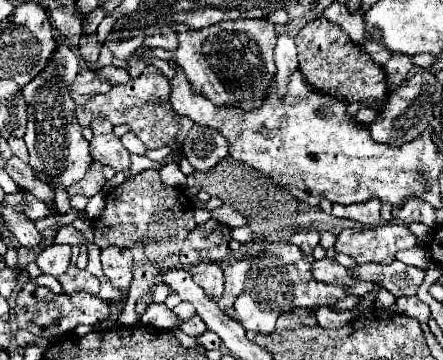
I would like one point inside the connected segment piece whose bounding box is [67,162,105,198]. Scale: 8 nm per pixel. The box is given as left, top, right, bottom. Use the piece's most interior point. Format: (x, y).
(93, 181)

